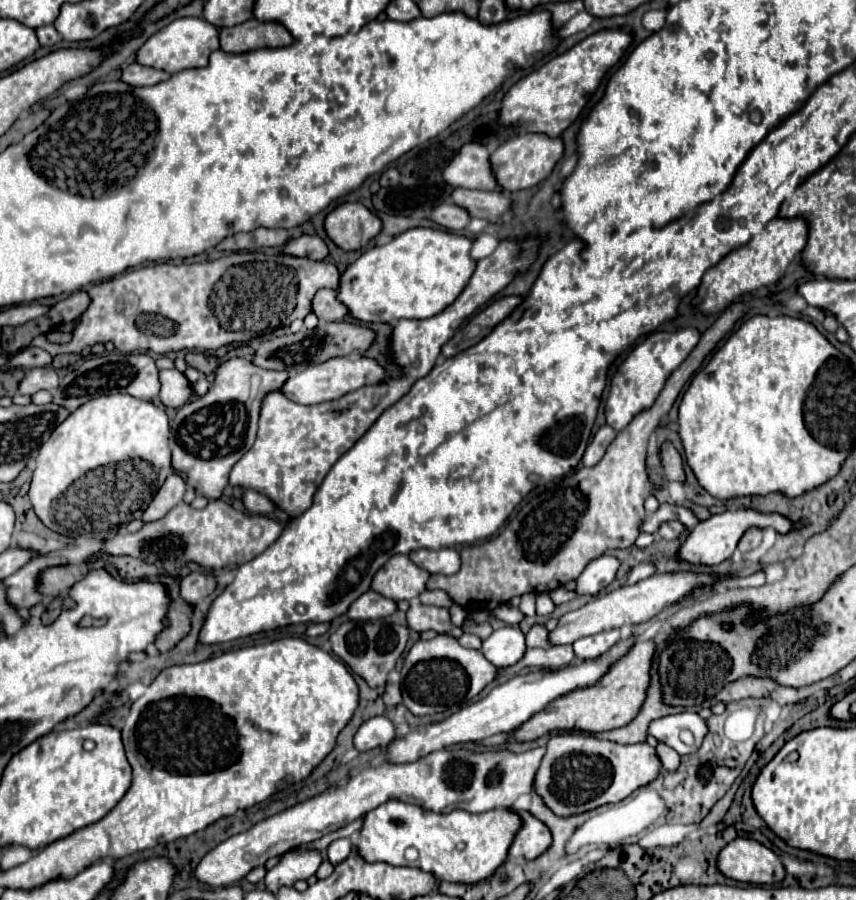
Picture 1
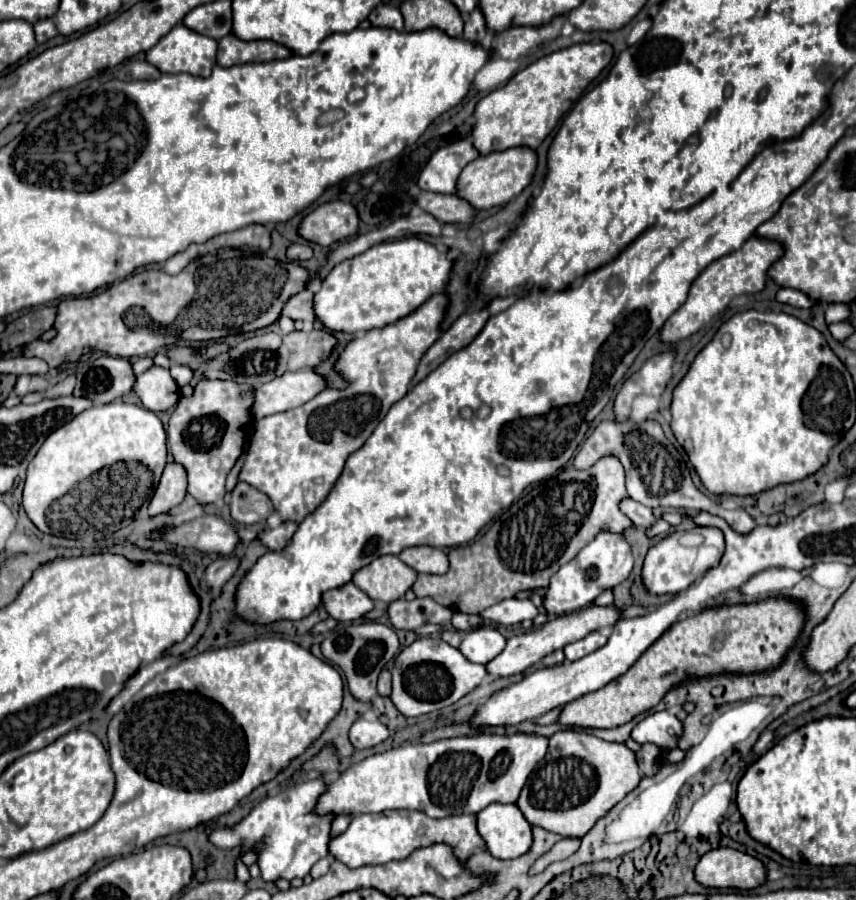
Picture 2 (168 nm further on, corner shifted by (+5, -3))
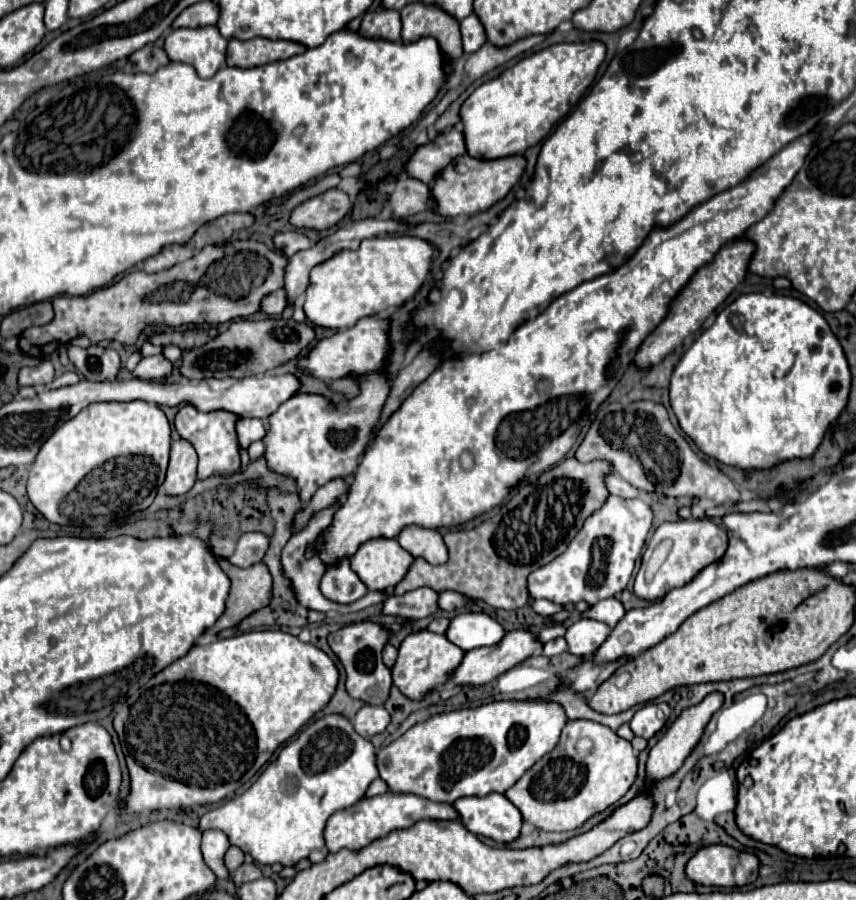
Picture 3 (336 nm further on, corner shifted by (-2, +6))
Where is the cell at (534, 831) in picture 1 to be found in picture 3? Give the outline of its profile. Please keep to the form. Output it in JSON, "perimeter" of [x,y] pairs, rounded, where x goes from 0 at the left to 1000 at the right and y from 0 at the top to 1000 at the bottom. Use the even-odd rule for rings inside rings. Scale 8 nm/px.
{"perimeter":[[[590,883],[539,886],[532,890],[532,899],[536,901],[541,917],[555,928],[571,930],[581,937],[597,937],[609,928],[611,906]]]}

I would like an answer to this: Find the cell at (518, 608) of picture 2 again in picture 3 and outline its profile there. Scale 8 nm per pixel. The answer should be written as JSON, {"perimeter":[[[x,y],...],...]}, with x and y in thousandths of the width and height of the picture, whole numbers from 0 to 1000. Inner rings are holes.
{"perimeter":[[[518,657],[513,659],[513,674],[518,679],[536,679],[536,677],[546,677],[546,674],[553,674],[553,666],[548,663],[541,663],[539,659],[532,659],[532,657]]]}

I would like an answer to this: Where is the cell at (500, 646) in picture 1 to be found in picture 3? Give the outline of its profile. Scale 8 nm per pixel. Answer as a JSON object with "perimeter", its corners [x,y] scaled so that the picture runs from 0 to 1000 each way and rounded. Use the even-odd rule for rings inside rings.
{"perimeter":[[[536,681],[527,688],[522,710],[541,723],[550,723],[567,717],[578,717],[588,710],[590,699],[567,681]]]}

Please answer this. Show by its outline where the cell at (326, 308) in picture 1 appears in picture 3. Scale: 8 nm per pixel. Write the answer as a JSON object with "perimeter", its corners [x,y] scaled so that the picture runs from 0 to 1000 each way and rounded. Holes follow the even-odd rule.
{"perimeter":[[[326,321],[307,332],[305,346],[314,348],[314,350],[328,350],[331,343],[335,343],[335,339],[340,339],[340,334],[335,334],[335,326],[331,326],[331,321]]]}

